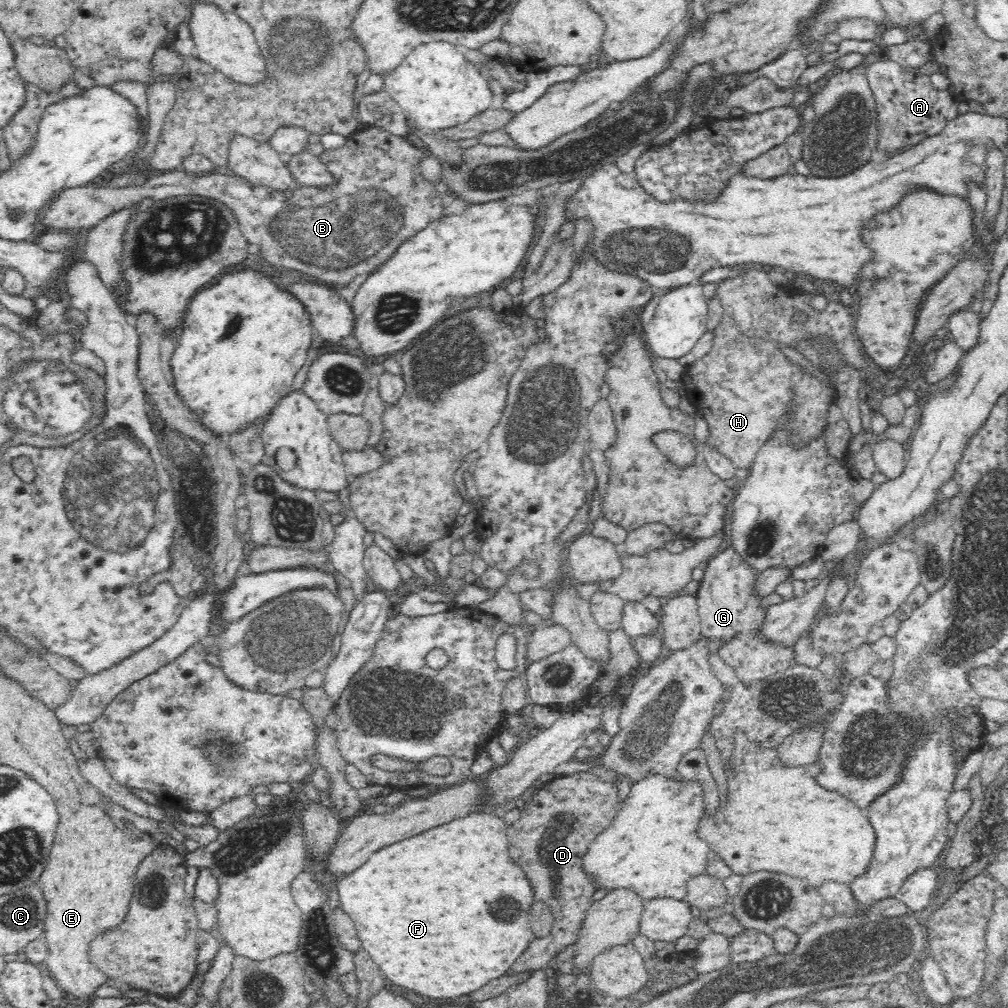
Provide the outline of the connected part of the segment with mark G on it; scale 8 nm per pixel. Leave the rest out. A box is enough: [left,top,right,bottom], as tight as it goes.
[696,546,796,683]

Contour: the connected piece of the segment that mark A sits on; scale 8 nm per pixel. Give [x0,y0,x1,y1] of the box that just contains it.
[867,57,963,152]

